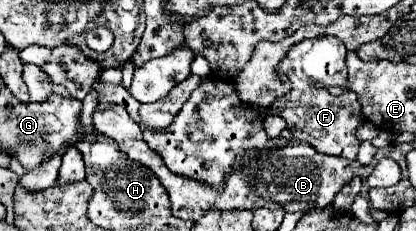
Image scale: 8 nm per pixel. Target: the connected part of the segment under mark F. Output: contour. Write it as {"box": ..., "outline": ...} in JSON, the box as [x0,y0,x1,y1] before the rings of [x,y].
{"box":[269,36,363,160],"outline":[[[335,36],[305,40],[289,48],[287,56],[277,64],[277,72],[279,74],[285,72],[289,76],[293,90],[287,96],[279,96],[269,110],[273,114],[279,114],[287,122],[287,128],[291,130],[295,140],[311,144],[321,154],[355,160],[361,144],[355,136],[355,130],[357,126],[363,124],[357,94],[351,90],[343,90],[343,94],[333,96],[325,88],[317,86],[317,84],[339,86],[339,88],[347,86],[345,54],[347,54],[345,44],[341,44],[341,40],[335,40]]]}

